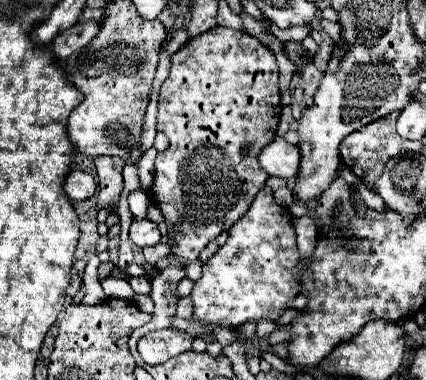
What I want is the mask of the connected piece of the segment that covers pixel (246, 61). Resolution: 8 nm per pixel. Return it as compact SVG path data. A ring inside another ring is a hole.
M217 25L217 27L209 29L207 33L201 33L201 35L197 35L197 37L191 37L177 53L173 53L173 57L171 57L171 71L169 71L169 77L165 79L163 87L161 87L161 93L159 93L159 101L157 101L157 103L159 103L159 111L157 111L157 131L165 133L171 145L169 145L169 149L167 149L165 153L159 153L157 159L155 159L155 181L153 181L153 187L151 187L151 201L153 201L153 203L159 207L159 211L163 213L163 219L165 219L165 223L167 223L167 235L169 235L169 241L167 241L167 243L173 247L171 253L175 255L175 259L171 259L171 261L167 263L167 267L161 269L161 271L157 271L157 275L153 277L153 291L151 291L151 297L153 297L153 301L155 301L153 321L148 322L147 325L143 325L143 327L139 327L139 329L135 329L133 335L129 337L129 349L131 349L131 355L133 355L133 357L139 357L137 341L139 341L143 335L157 331L157 329L173 329L171 319L175 317L175 305L177 305L177 301L179 301L177 285L179 285L179 281L183 281L183 279L187 277L185 267L187 267L193 259L199 259L199 253L203 251L203 247L205 247L207 243L211 243L221 231L229 231L229 229L245 215L245 211L249 209L253 197L255 197L257 191L263 187L265 179L269 177L269 175L265 173L265 169L261 169L261 165L259 165L259 161L257 161L257 153L259 153L265 145L269 145L269 141L275 139L275 131L277 131L277 123L279 123L279 115L281 115L279 67L277 67L275 55L273 55L265 45L261 45L255 37L251 37L249 33L245 33L245 31L235 31L235 29L227 29L227 27L219 27L219 25ZM243 147L249 147L249 151L247 151L245 157L243 157L243 153L241 153Z

